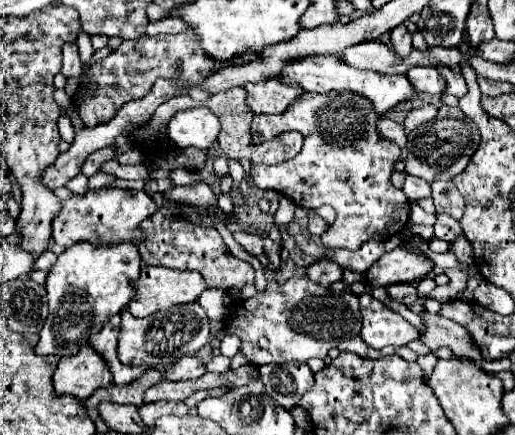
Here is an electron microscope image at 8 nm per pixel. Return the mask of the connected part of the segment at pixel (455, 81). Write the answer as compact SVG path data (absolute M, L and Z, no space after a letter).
M456 70L456 72L440 72L442 78L446 80L446 88L442 92L442 96L456 96L456 98L462 98L466 92L468 92L468 86L462 78L462 74Z

